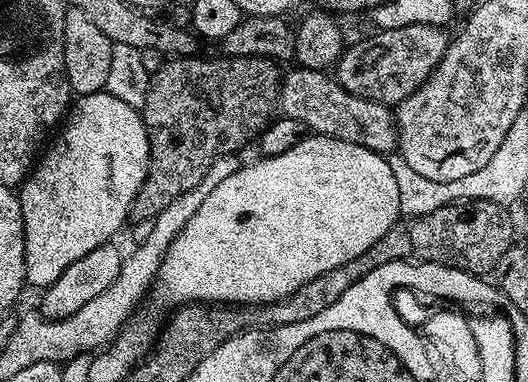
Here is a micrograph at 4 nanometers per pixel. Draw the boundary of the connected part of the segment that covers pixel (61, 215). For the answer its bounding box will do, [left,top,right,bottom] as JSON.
[19,92,149,288]

